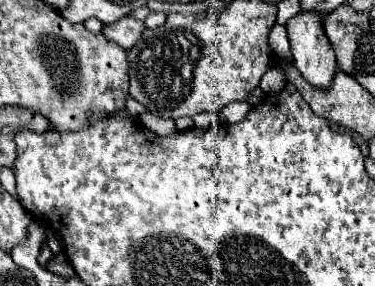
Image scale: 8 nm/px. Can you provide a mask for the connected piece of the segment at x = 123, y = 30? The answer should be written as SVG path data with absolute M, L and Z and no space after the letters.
M131 16L121 18L113 26L103 26L103 34L111 42L117 42L119 46L123 46L125 50L131 50L137 44L137 38L141 38L143 30L145 30L145 22Z

